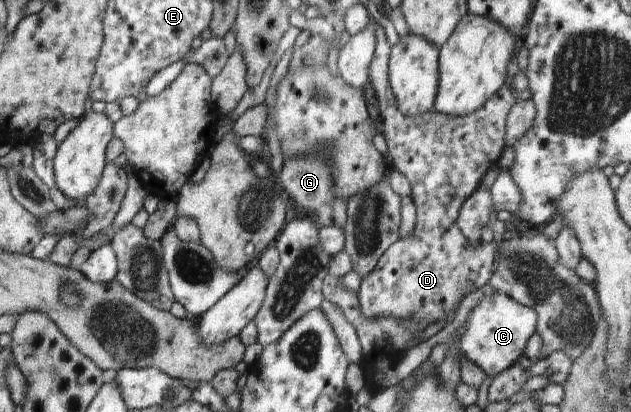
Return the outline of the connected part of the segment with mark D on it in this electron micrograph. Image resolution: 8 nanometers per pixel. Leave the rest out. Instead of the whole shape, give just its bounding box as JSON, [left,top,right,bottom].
[358,18,518,332]

